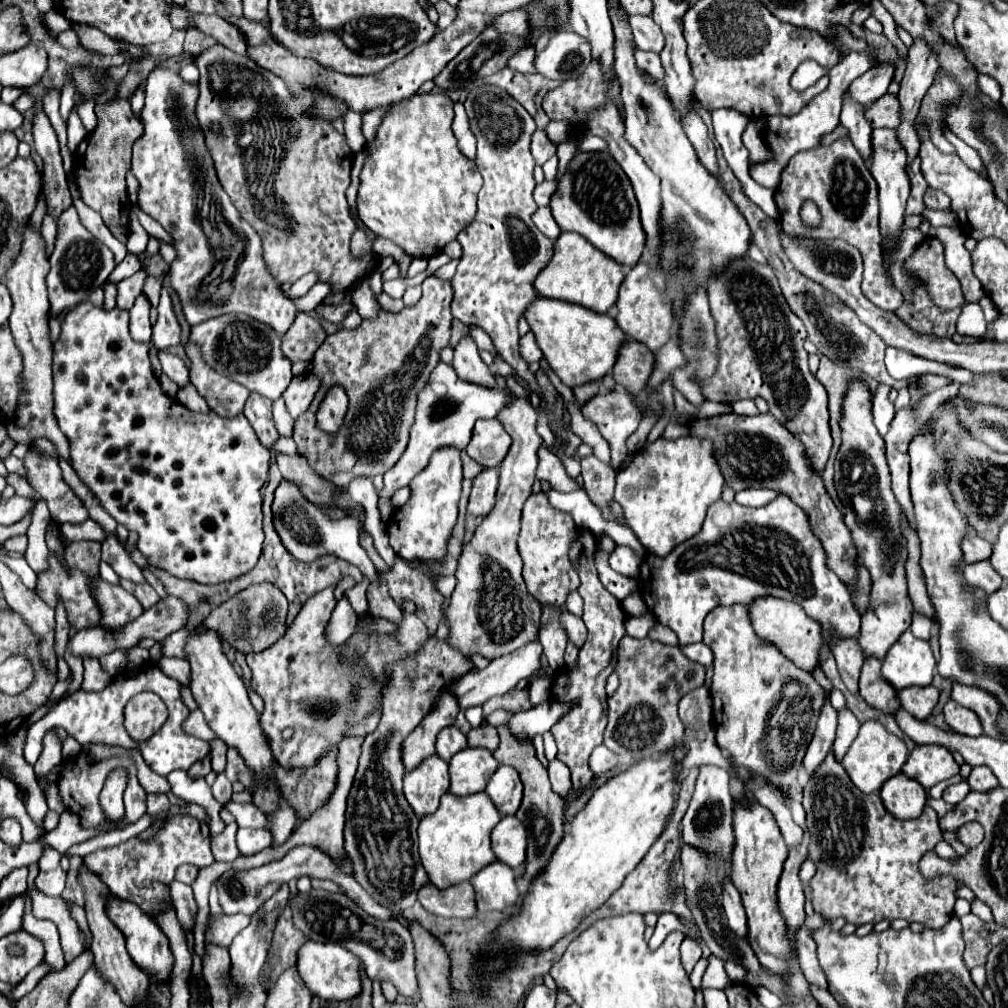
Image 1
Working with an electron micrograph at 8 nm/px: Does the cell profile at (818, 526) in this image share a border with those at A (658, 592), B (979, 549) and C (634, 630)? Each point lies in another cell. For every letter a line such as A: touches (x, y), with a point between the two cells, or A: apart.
A: touches (817, 539)
B: apart
C: apart

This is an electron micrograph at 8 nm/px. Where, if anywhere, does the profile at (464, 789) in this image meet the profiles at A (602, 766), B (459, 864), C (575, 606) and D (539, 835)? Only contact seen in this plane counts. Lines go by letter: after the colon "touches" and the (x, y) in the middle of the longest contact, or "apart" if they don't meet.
A: apart
B: touches (465, 795)
C: apart
D: touches (495, 758)

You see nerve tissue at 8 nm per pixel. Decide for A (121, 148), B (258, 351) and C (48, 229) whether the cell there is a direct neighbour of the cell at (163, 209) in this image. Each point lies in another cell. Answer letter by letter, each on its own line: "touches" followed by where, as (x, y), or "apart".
A: touches (135, 140)
B: touches (245, 315)
C: apart

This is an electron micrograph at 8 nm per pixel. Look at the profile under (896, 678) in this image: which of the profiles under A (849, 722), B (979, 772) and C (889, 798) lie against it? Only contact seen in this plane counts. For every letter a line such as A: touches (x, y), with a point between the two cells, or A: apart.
A: apart
B: apart
C: apart

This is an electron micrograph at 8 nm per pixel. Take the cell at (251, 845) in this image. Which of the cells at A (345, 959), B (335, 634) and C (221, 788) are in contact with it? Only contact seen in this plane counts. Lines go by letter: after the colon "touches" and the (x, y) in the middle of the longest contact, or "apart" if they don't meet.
A: apart
B: apart
C: apart

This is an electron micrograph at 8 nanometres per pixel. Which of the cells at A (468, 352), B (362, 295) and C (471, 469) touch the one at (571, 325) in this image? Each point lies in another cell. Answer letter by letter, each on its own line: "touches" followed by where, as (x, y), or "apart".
A: apart
B: apart
C: apart

